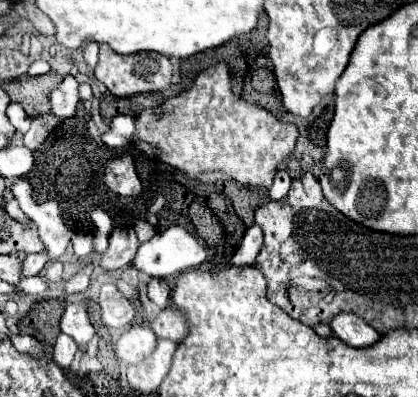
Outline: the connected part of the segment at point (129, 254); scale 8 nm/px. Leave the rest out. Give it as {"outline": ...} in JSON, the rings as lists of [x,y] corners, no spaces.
{"outline":[[[116,228],[110,236],[108,250],[100,256],[100,268],[112,272],[130,264],[140,242],[132,228]]]}

